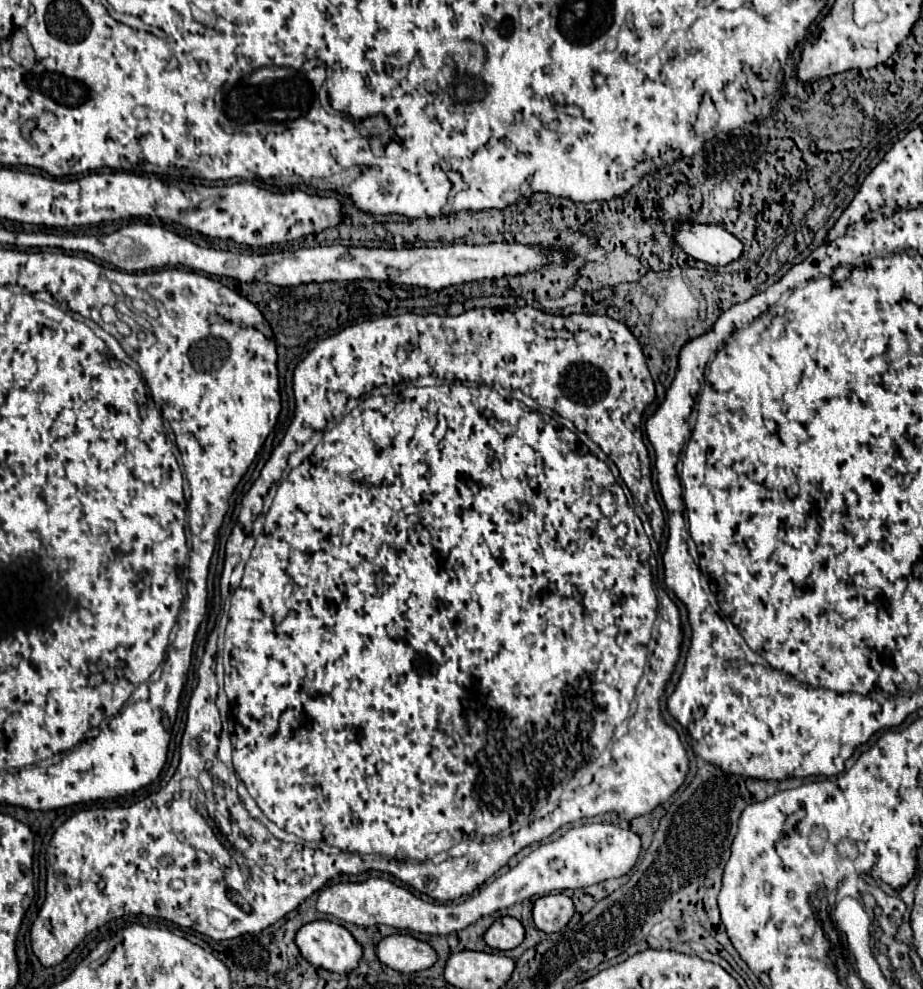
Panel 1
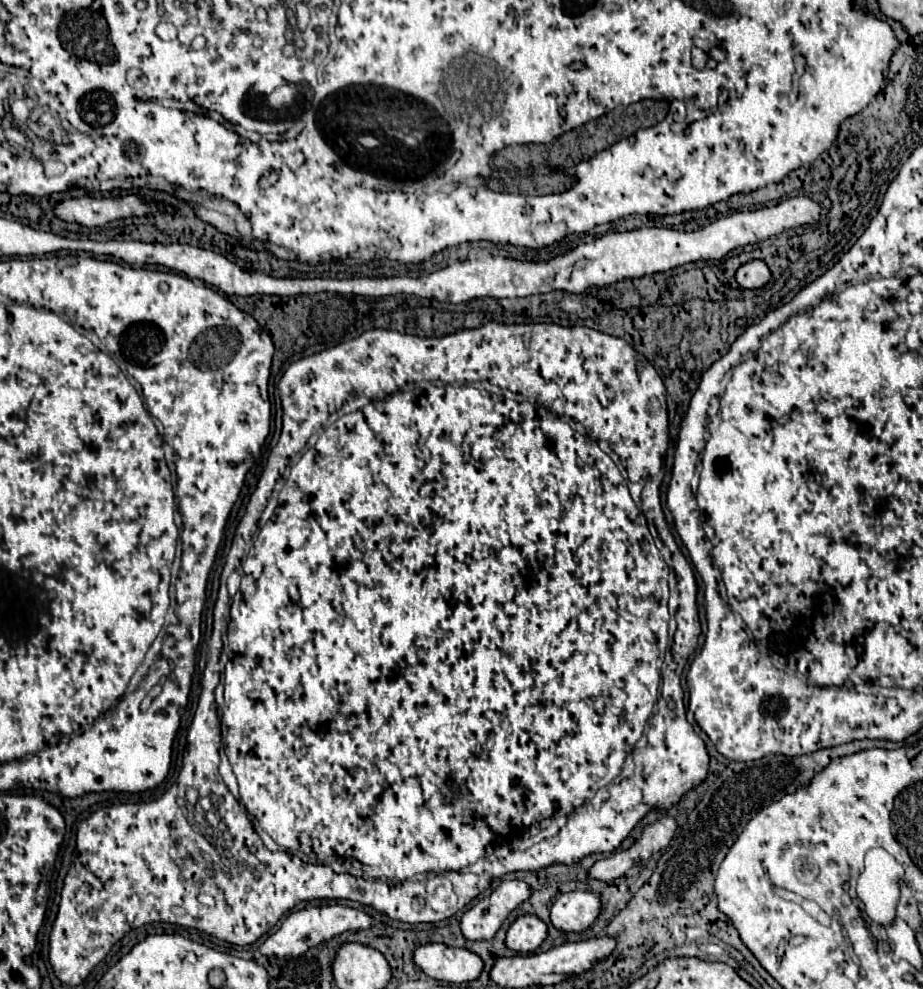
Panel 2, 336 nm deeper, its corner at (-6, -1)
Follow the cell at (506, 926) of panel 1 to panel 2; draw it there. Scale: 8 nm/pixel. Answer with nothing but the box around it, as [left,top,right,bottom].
[505,914,547,954]

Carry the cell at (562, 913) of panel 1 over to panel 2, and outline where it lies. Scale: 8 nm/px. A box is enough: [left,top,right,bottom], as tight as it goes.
[551,892,599,932]

